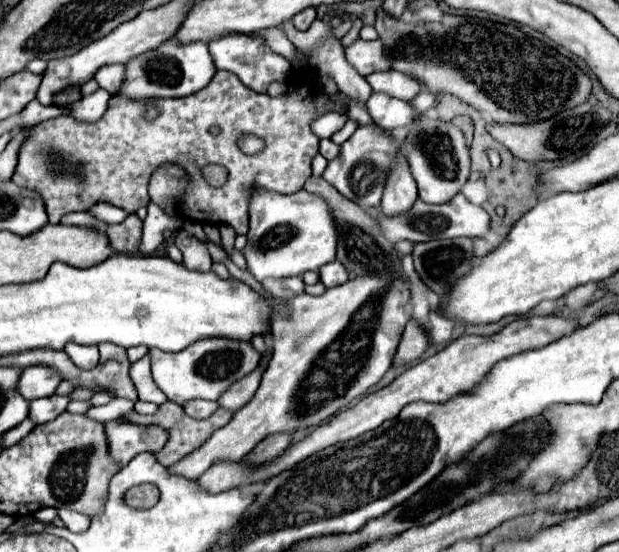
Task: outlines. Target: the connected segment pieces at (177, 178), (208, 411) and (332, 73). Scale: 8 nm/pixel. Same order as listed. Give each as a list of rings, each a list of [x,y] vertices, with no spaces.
[[[164,165],[154,171],[150,179],[150,201],[158,207],[166,207],[172,197],[178,197],[188,187],[188,175],[176,165]]]
[[[190,401],[184,405],[184,411],[190,415],[190,417],[196,417],[196,419],[208,419],[214,411],[218,409],[218,403],[216,401]]]
[[[316,19],[316,21],[312,23],[312,27],[302,33],[302,31],[294,29],[292,21],[288,21],[288,23],[284,25],[284,33],[286,33],[286,37],[290,39],[290,43],[292,43],[294,47],[298,47],[298,49],[310,53],[308,65],[312,67],[312,71],[316,71],[318,75],[328,75],[328,77],[332,77],[332,79],[338,83],[340,93],[352,97],[352,105],[348,107],[348,119],[356,121],[358,125],[376,125],[376,123],[372,121],[372,117],[368,117],[368,109],[364,109],[364,101],[368,101],[368,97],[372,95],[372,87],[370,87],[368,81],[361,75],[358,75],[356,69],[346,61],[346,57],[344,57],[344,47],[340,45],[340,41],[338,41],[336,37],[332,37],[330,27],[328,27],[324,21]]]

